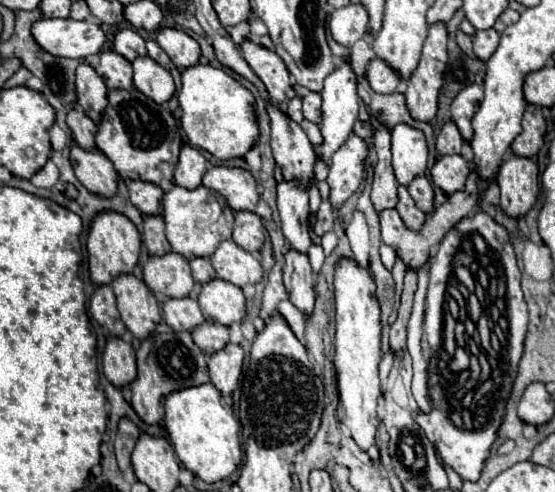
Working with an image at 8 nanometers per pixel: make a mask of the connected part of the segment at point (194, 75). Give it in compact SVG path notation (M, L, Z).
M200 63L184 69L178 101L182 107L182 129L186 131L190 143L206 149L214 157L244 157L246 151L256 143L258 125L254 115L254 97L226 71Z

